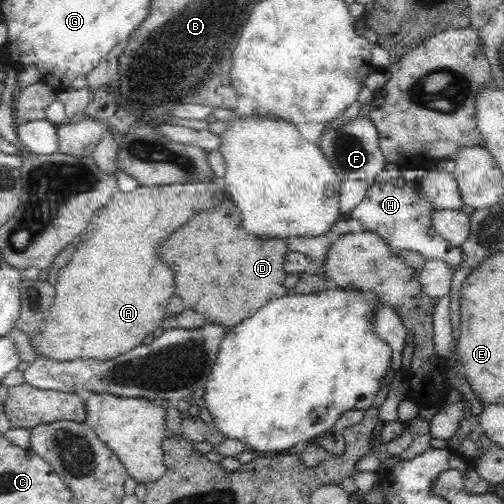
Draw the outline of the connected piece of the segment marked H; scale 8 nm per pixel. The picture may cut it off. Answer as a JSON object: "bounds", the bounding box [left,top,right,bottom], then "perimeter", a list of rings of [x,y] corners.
{"bounds":[347,178,464,269],"perimeter":[[[398,178],[398,180],[387,181],[383,184],[378,182],[370,186],[364,200],[352,210],[352,213],[350,213],[347,218],[362,222],[364,231],[376,233],[376,235],[382,237],[391,248],[416,252],[420,254],[422,258],[425,258],[425,260],[432,260],[432,258],[443,260],[455,269],[456,266],[460,264],[460,261],[463,260],[464,255],[460,247],[452,246],[452,244],[448,243],[440,234],[436,233],[436,229],[432,226],[431,221],[434,212],[435,209],[432,207],[430,200],[427,200],[424,193],[422,193],[419,184],[405,182],[403,179]]]}

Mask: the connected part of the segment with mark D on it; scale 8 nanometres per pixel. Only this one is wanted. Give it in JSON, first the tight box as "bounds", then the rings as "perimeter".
{"bounds":[158,193,292,330],"perimeter":[[[228,193],[222,204],[212,208],[212,216],[198,214],[191,218],[160,246],[158,252],[168,260],[174,272],[176,294],[198,314],[204,314],[207,323],[222,324],[228,330],[248,318],[248,314],[254,314],[272,300],[272,296],[280,298],[292,292],[284,286],[288,275],[283,267],[290,252],[288,244],[246,234]]]}

